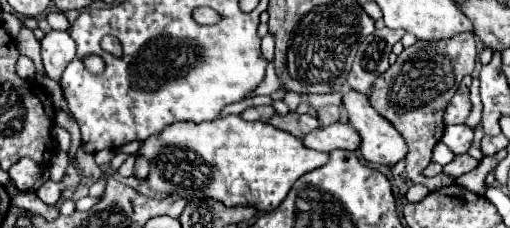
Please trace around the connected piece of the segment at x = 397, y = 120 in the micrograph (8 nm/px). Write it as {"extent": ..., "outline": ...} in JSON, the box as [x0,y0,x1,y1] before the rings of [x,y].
{"extent":[368,34,476,192],"outline":[[[458,34],[446,42],[416,42],[398,56],[398,60],[376,78],[368,92],[368,102],[372,108],[384,116],[406,140],[406,174],[414,184],[424,184],[430,192],[449,186],[454,180],[444,173],[431,178],[424,178],[422,170],[432,160],[432,148],[444,134],[442,114],[456,94],[464,76],[472,74],[476,64],[476,46],[472,34]]]}

